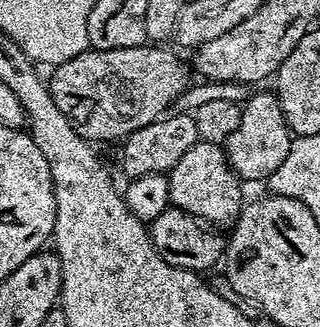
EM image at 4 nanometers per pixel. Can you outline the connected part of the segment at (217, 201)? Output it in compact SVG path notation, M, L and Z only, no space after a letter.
M199 139L193 146L189 146L181 162L173 166L173 170L167 176L167 181L171 204L211 226L234 225L245 203L244 185L237 173L232 170L231 165L227 163L227 154L222 144Z

